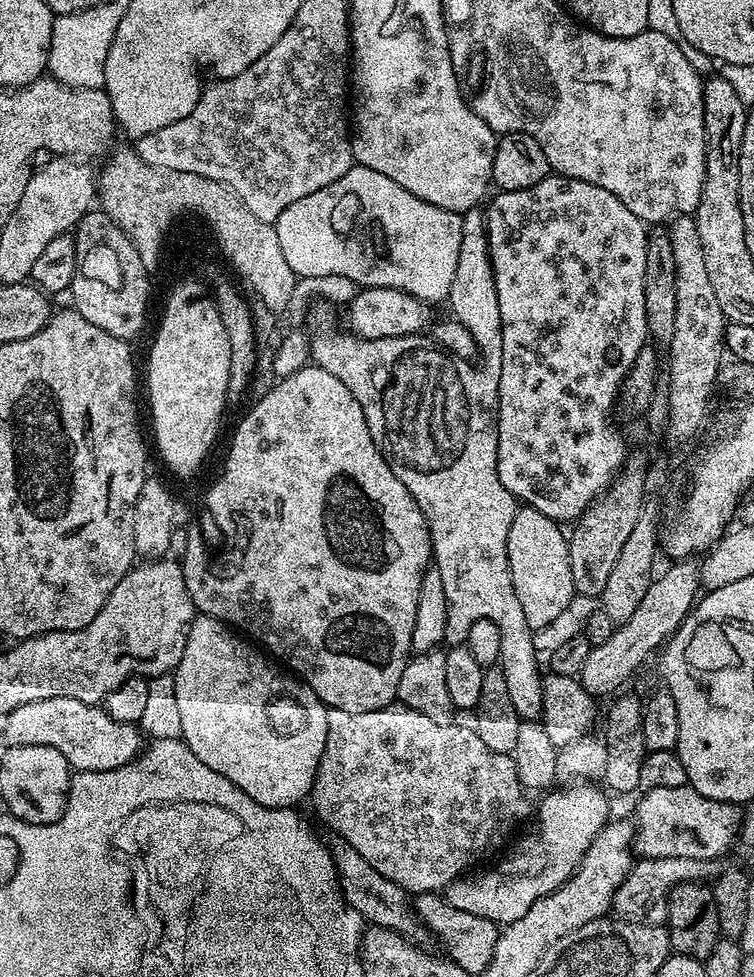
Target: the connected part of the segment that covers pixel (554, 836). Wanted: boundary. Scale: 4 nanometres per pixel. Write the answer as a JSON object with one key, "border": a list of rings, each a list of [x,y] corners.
{"border":[[[571,786],[561,790],[552,790],[539,801],[544,807],[544,848],[548,848],[548,863],[532,880],[522,882],[495,882],[489,875],[484,880],[478,880],[468,874],[452,881],[443,889],[442,895],[450,906],[457,907],[469,914],[490,919],[497,926],[513,924],[534,906],[543,896],[548,896],[556,888],[562,887],[580,865],[581,858],[586,854],[590,842],[600,833],[600,792],[596,786]]]}

